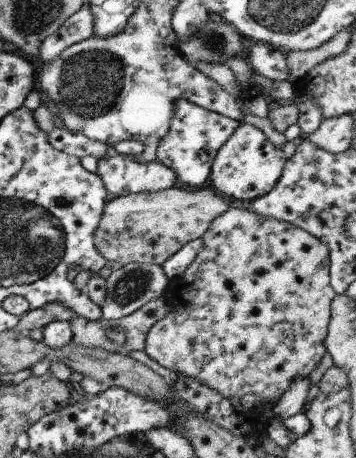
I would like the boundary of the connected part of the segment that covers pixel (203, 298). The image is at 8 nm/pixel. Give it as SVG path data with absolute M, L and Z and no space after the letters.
M247 206L227 208L225 213L221 213L211 221L211 225L207 227L207 231L200 238L202 239L201 249L195 255L195 259L191 261L191 265L179 276L168 279L161 296L171 309L168 309L167 315L149 328L145 334L142 351L163 369L175 371L185 377L193 377L199 383L207 385L209 389L219 391L223 397L241 397L245 393L253 393L259 397L260 402L267 401L267 403L275 404L295 377L308 377L326 351L324 339L330 319L330 303L335 297L329 283L327 246L304 229L289 225L285 221L277 221L273 217L257 215L257 213L249 211Z

